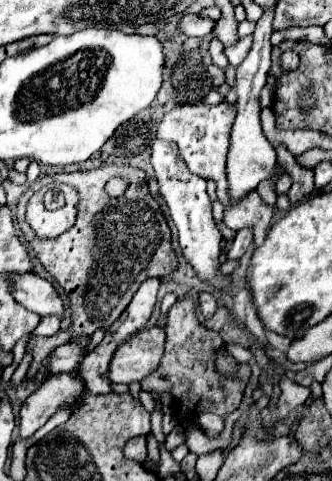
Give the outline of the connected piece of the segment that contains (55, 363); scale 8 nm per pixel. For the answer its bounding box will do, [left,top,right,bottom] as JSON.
[45,343,85,375]

